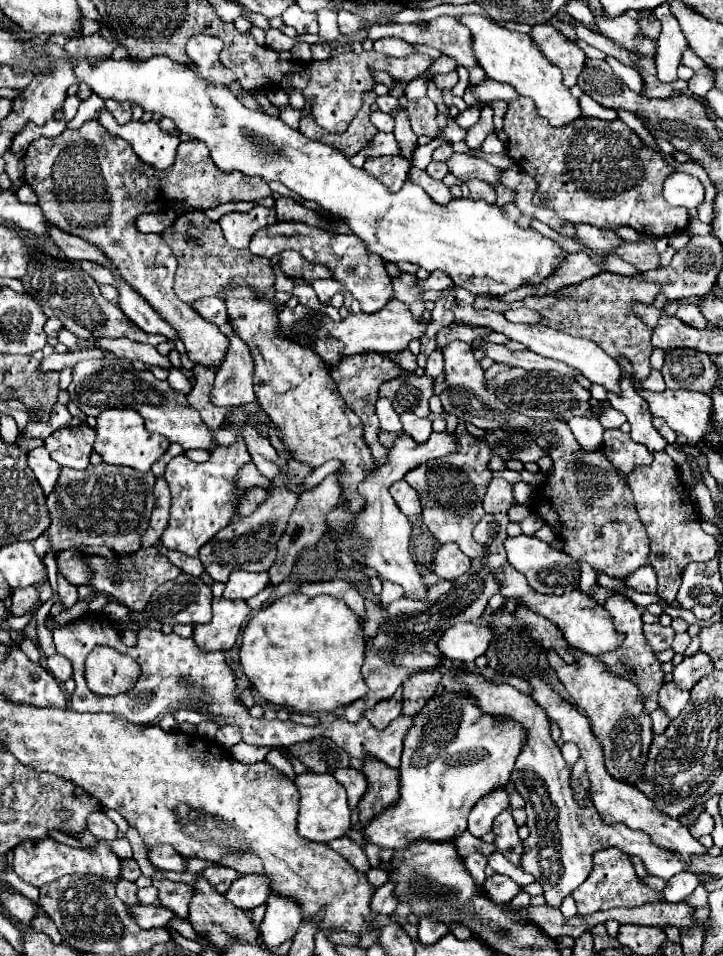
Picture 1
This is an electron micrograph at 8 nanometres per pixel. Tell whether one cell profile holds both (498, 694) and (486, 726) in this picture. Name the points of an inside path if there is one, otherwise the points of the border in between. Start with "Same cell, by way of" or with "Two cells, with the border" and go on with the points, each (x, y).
Two cells, with the border (468, 697), (475, 701), (475, 704), (489, 716), (495, 717), (497, 720), (499, 718), (507, 718), (507, 720), (514, 720), (517, 723)

